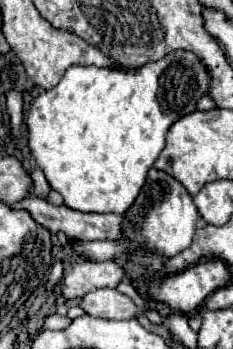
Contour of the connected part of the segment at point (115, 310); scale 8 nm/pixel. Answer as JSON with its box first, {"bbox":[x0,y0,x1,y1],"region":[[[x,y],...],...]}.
{"bbox":[79,289,141,319],"region":[[[97,289],[93,293],[87,293],[79,307],[91,315],[91,317],[103,317],[103,319],[131,319],[141,309],[135,307],[135,303],[121,295],[117,289]]]}

